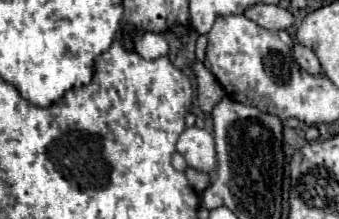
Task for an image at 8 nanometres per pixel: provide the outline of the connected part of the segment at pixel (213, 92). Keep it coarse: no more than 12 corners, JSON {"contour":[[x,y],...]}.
{"contour":[[196,60],[198,104],[206,116],[224,98],[214,74]]}

